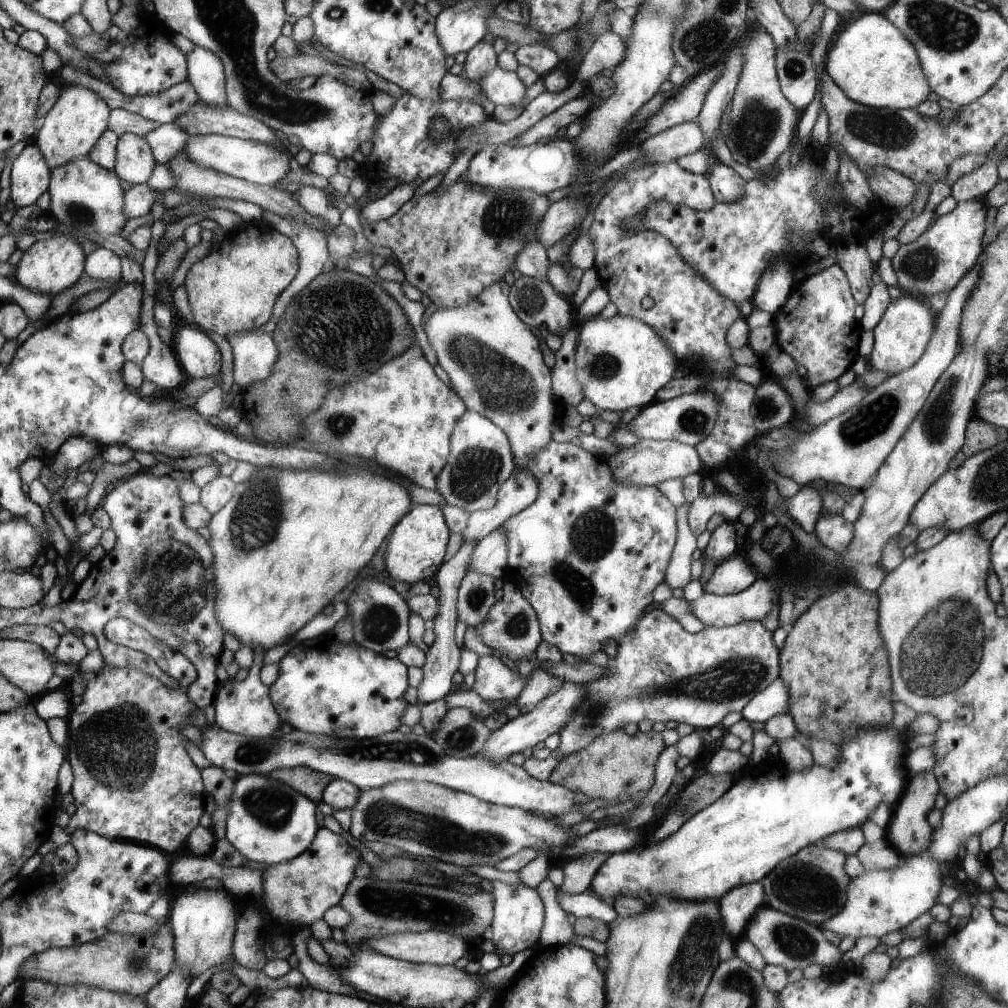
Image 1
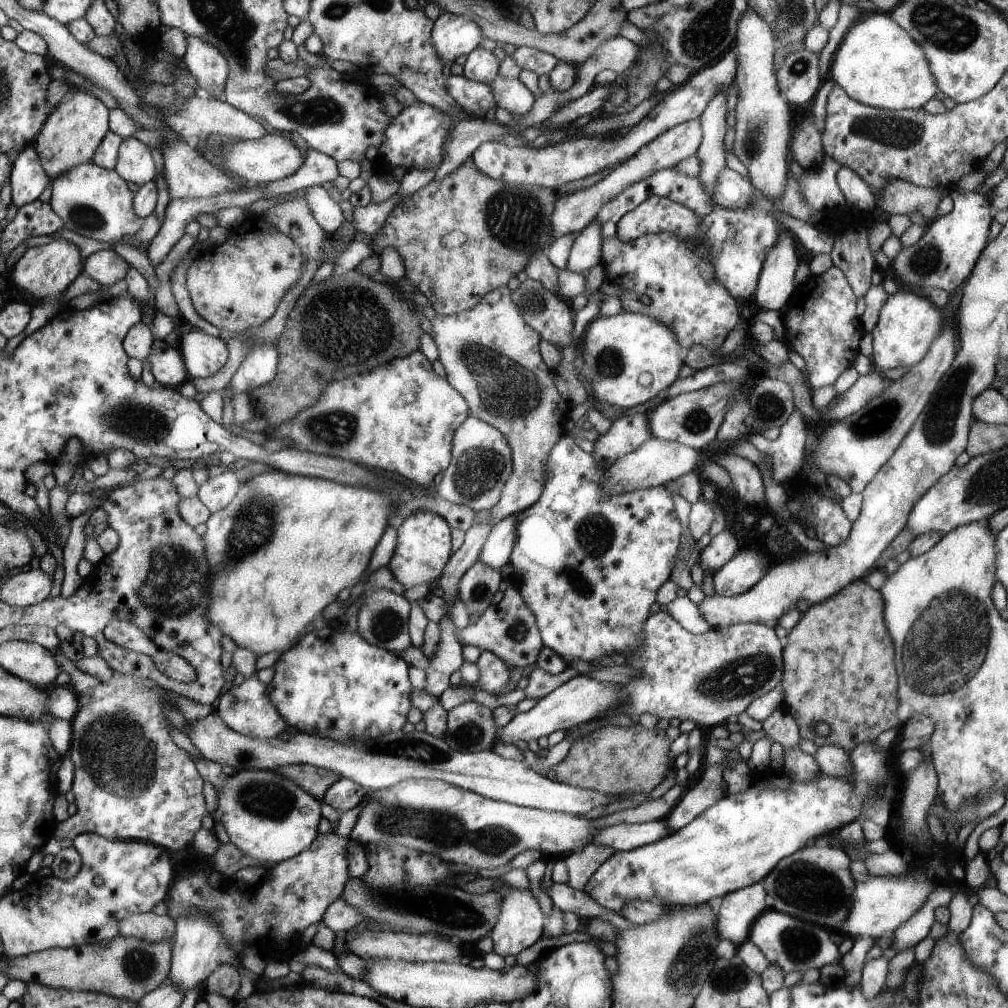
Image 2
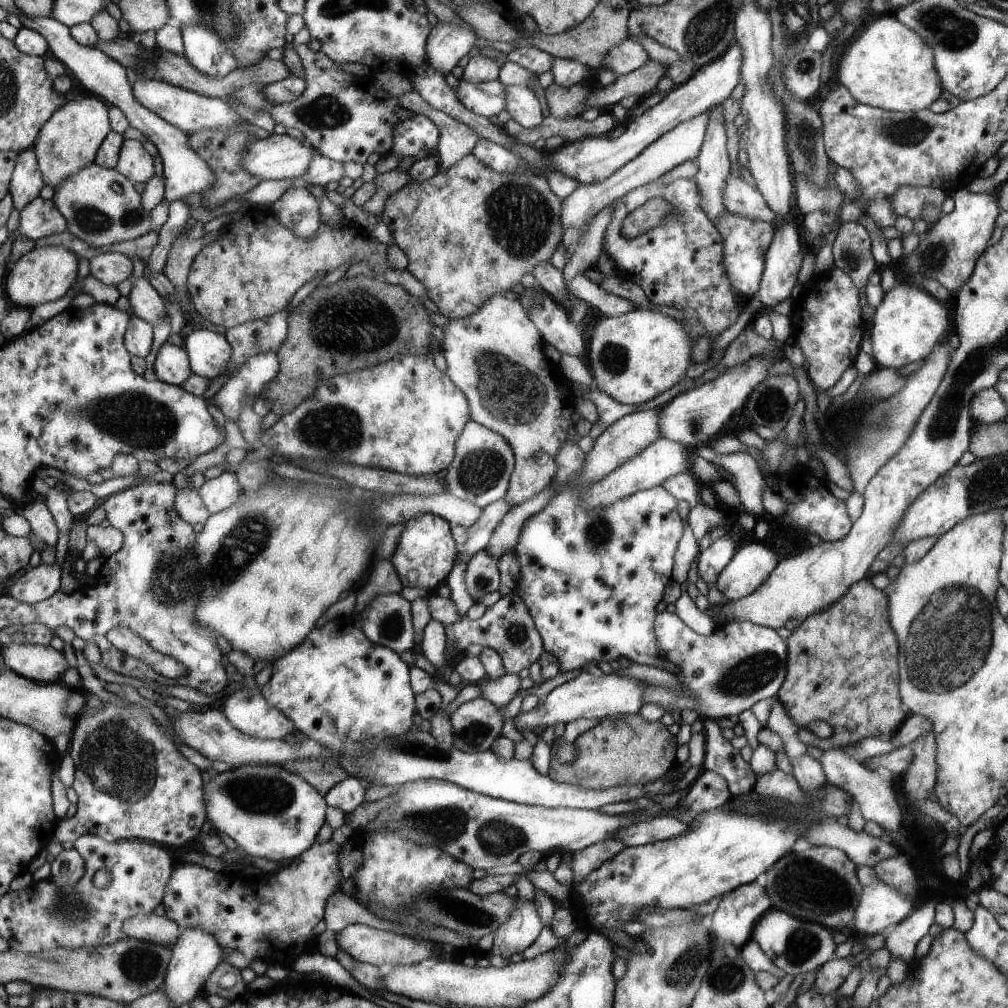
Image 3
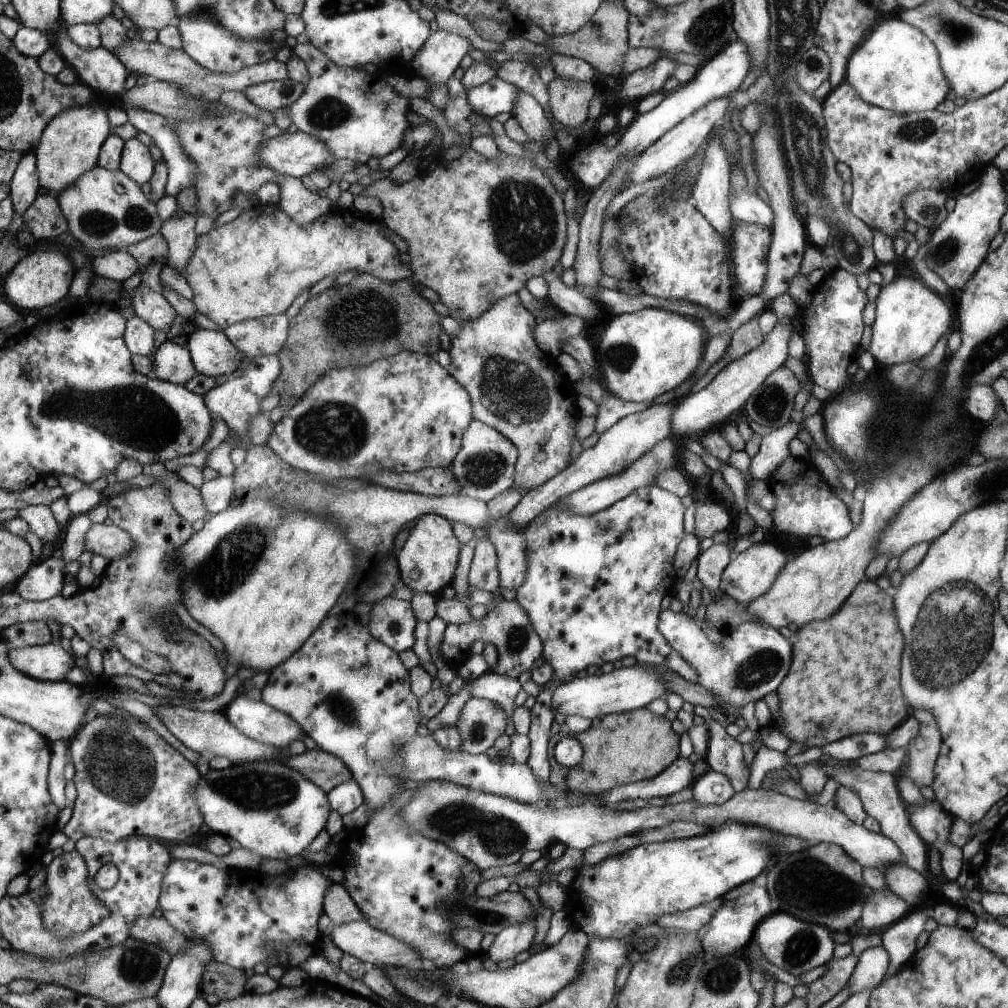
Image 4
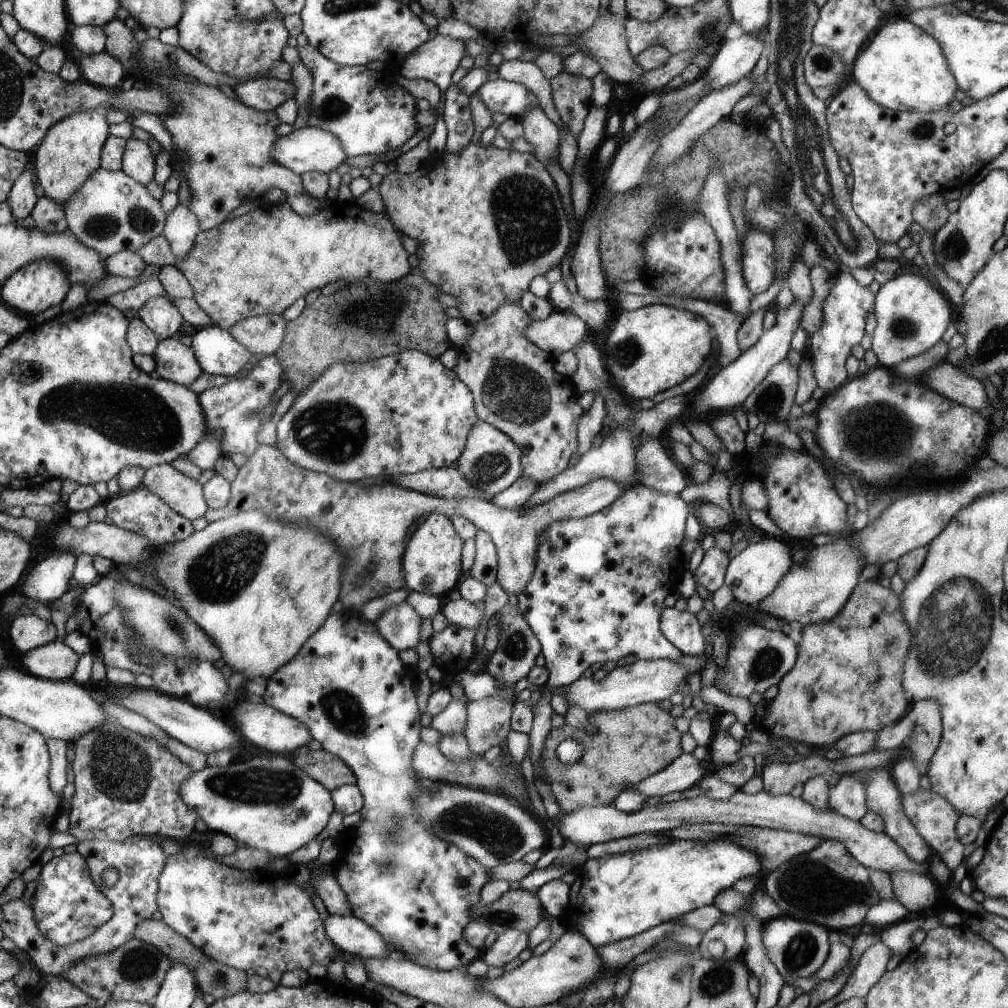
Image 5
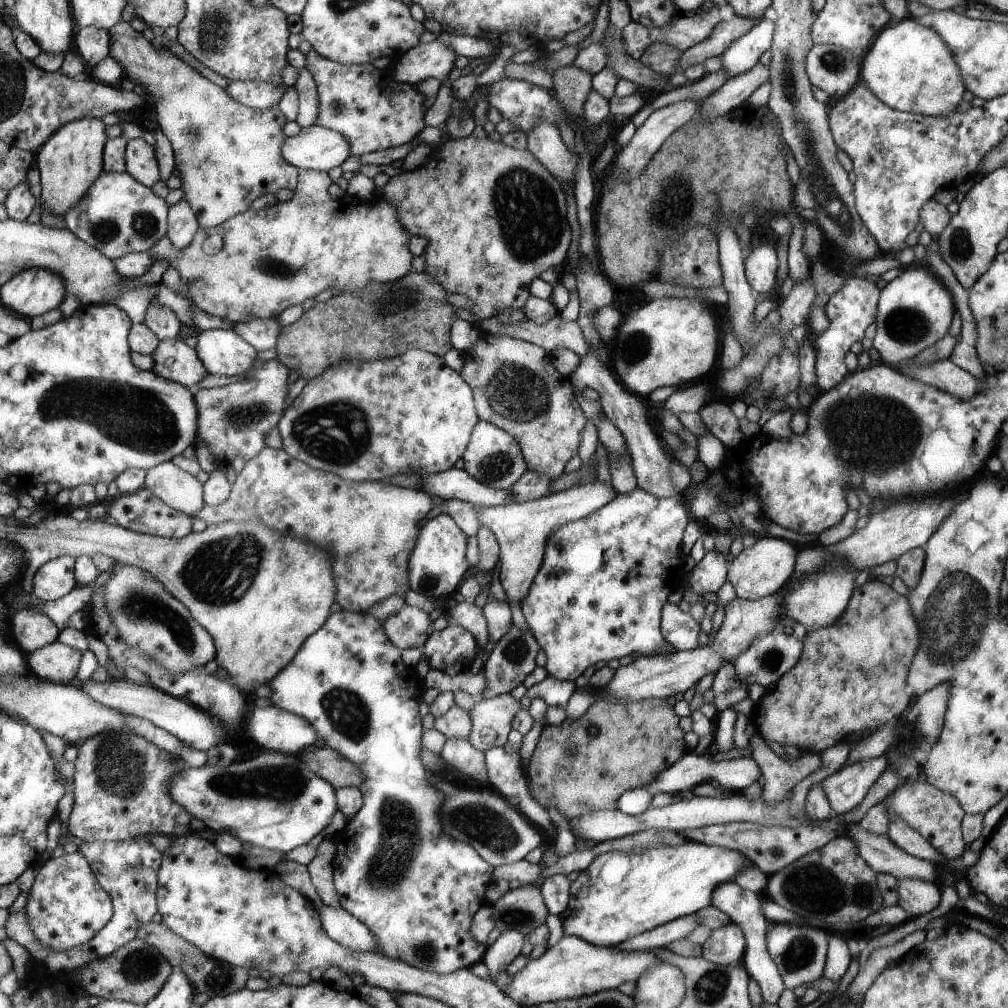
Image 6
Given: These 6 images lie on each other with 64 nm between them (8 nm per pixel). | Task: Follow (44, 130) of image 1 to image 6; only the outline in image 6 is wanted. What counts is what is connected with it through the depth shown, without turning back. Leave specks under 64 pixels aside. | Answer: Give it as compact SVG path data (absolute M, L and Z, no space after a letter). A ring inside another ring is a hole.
M93 117L73 121L53 134L35 152L35 165L41 172L40 204L45 204L61 217L65 216L89 192L104 171L104 150L108 140L108 127L102 119Z

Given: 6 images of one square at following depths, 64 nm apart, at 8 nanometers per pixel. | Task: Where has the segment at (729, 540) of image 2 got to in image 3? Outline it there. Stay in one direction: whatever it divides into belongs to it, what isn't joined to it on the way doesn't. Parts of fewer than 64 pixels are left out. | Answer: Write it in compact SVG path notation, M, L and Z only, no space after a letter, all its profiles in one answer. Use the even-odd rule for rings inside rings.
M725 534L696 556L697 574L707 585L715 585L721 570L733 558L735 544Z

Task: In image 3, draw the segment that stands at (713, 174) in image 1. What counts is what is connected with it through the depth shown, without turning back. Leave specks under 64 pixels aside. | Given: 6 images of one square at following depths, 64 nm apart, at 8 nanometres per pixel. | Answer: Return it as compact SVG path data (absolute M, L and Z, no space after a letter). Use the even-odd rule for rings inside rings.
M730 173L722 190L722 203L732 215L775 223L776 214L765 204L759 191Z

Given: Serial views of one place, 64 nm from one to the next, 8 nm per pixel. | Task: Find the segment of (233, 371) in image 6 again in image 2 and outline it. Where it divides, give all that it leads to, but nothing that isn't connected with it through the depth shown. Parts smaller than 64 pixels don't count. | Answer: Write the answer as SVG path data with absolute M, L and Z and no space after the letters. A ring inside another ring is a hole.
M196 328L179 337L177 347L187 367L188 380L214 375L227 362L224 341Z

